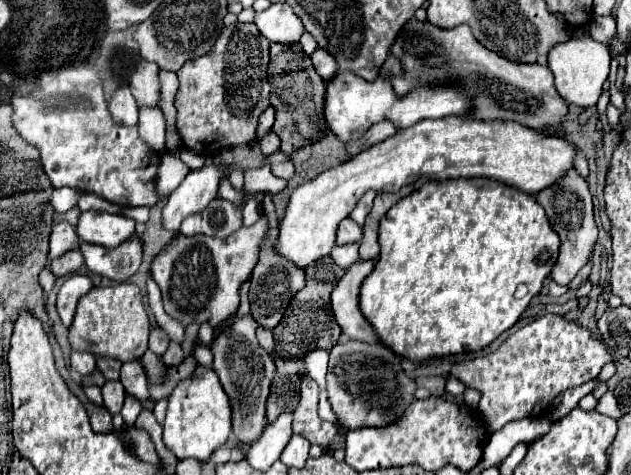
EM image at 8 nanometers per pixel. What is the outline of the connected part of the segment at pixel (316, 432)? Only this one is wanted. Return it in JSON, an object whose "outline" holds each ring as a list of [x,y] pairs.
{"outline":[[[309,377],[301,379],[301,401],[293,413],[293,433],[323,449],[329,449],[337,435],[337,425],[323,421],[317,415],[317,385],[313,385]]]}

